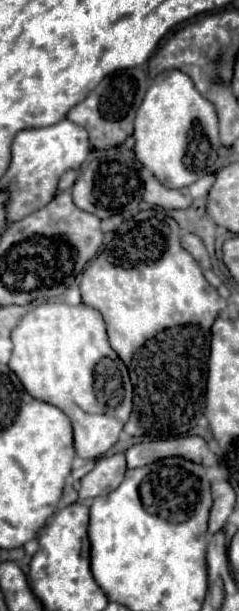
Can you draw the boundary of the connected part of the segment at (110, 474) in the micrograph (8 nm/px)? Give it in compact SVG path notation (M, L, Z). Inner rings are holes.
M123 453L99 459L97 465L95 465L95 469L89 471L81 479L79 499L93 499L97 495L103 495L103 493L111 491L119 483L123 469L125 469L125 457L123 457Z

